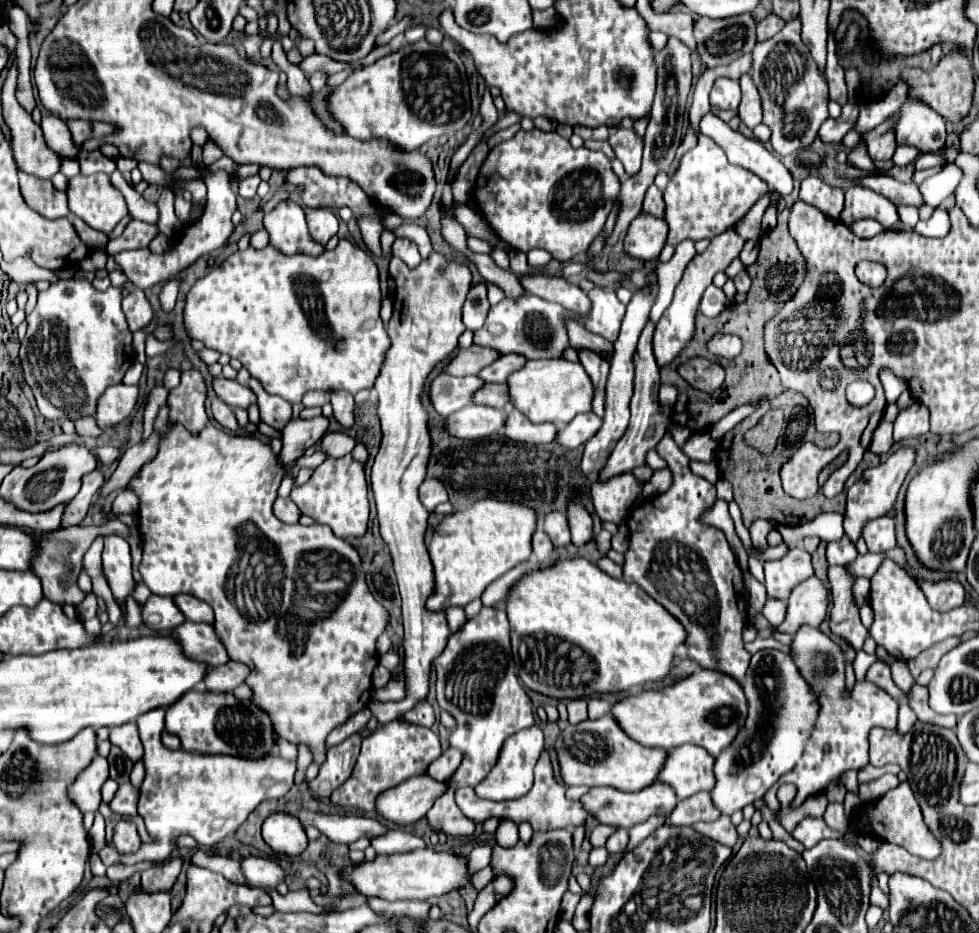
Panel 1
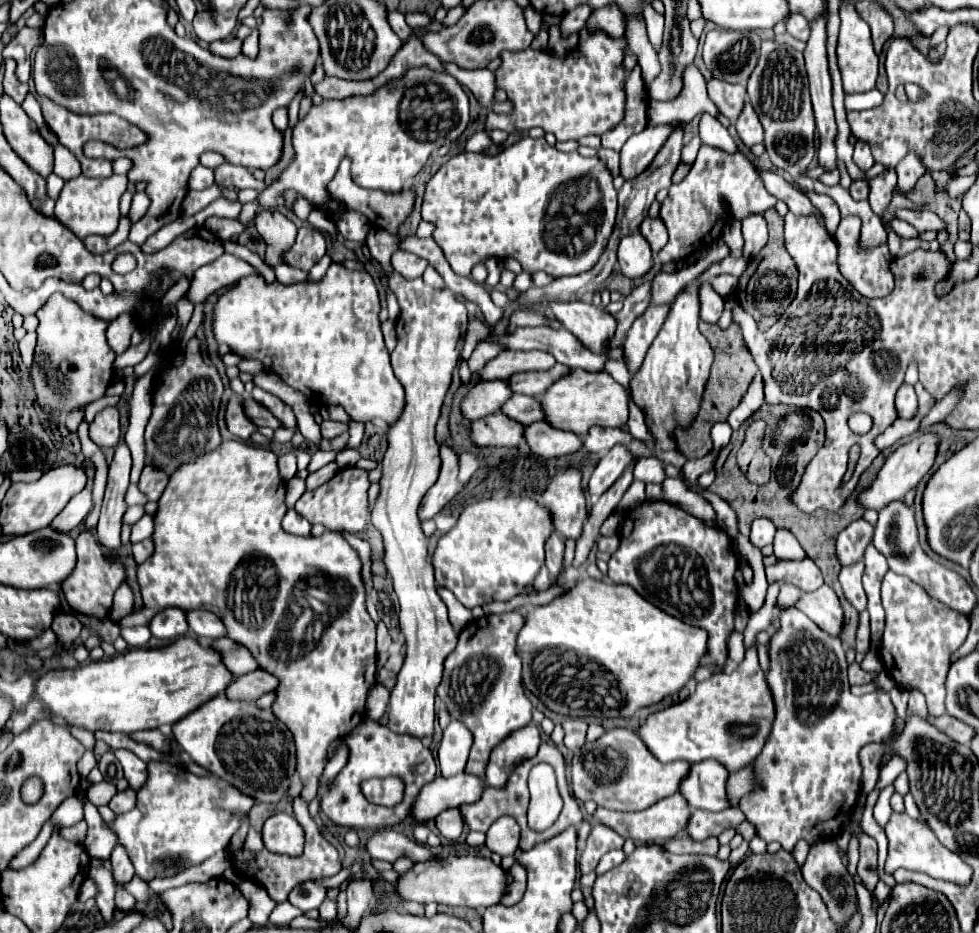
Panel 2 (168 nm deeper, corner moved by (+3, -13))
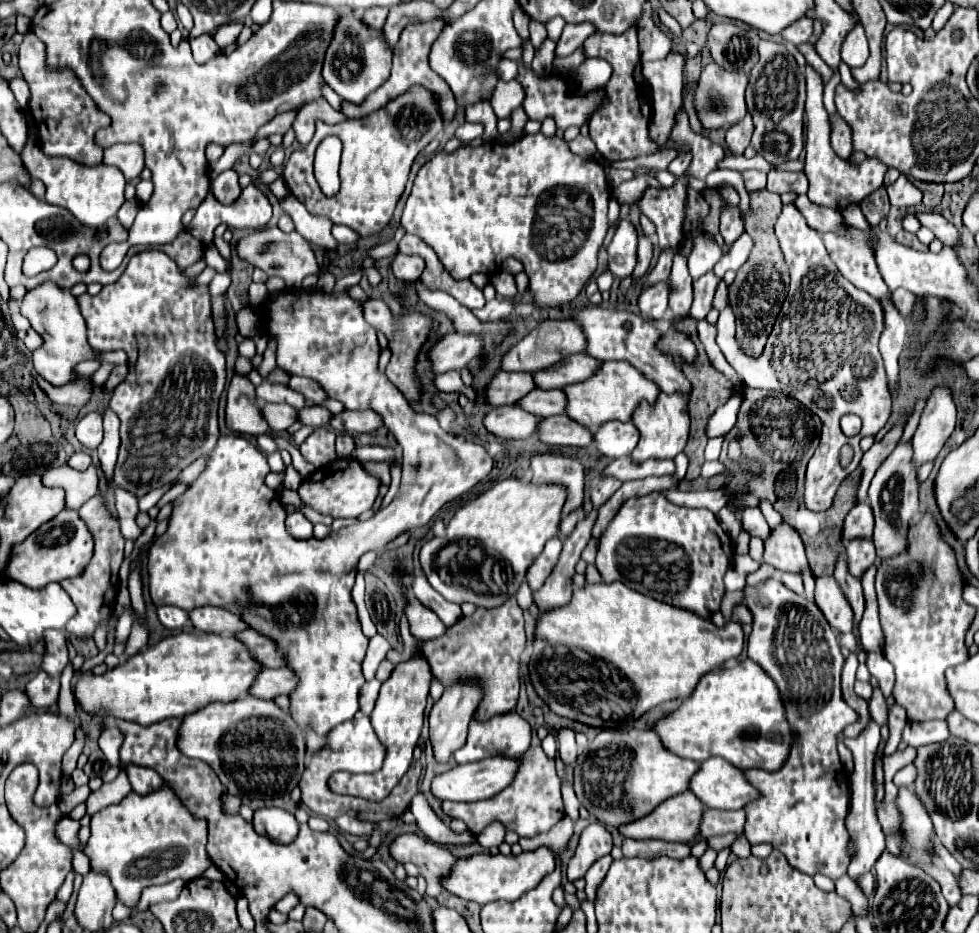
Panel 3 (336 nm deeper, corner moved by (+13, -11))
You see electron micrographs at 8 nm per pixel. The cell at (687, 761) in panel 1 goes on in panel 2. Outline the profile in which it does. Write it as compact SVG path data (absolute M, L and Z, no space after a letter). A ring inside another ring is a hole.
M702 760L690 766L690 772L680 782L678 792L692 808L720 812L728 808L724 794L726 778L728 770L724 770L722 764L716 764L716 760Z

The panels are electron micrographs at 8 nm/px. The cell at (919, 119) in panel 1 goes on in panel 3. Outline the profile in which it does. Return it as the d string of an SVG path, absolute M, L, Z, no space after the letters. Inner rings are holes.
M900 174L900 178L894 184L890 184L886 190L890 196L890 204L896 208L910 208L922 202L922 192L912 182L908 182L904 174Z

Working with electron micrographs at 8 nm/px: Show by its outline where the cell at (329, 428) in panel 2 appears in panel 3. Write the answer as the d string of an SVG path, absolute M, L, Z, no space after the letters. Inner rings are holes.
M344 410L344 412L336 414L330 424L338 432L352 432L352 434L374 432L382 426L382 416L374 410L362 410L362 412Z

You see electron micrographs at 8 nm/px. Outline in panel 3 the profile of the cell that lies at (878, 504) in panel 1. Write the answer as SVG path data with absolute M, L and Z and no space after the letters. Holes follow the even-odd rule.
M946 384L932 388L928 404L922 412L920 426L912 436L914 444L914 466L922 466L928 460L934 460L942 450L948 436L956 426L956 402L952 390Z

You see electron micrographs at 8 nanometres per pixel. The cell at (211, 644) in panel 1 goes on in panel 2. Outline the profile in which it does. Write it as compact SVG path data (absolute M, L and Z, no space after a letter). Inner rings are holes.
M226 636L210 642L210 646L212 646L212 650L216 650L220 654L222 662L226 664L226 668L230 668L234 672L234 676L248 674L250 670L258 668L258 664L252 660L250 652L240 648L238 644L232 644L232 640L228 640Z

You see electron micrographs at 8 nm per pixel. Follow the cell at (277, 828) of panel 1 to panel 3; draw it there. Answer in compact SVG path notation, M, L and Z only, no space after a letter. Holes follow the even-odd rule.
M260 808L254 812L254 828L278 844L290 844L298 834L296 818L282 808Z

